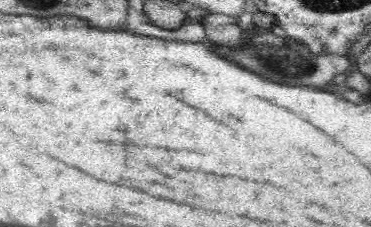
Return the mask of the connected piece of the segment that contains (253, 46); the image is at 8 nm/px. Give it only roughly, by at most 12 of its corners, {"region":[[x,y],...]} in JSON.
{"region":[[272,31],[248,33],[244,50],[218,46],[236,64],[288,86],[324,86],[350,58],[314,56]]}

